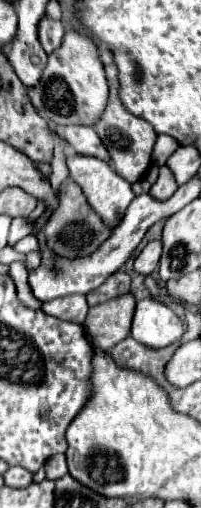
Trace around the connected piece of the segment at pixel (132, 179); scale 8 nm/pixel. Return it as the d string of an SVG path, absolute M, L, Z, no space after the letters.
M106 71L106 79L108 79L108 87L110 87L110 97L108 97L106 111L102 113L102 119L96 123L94 129L96 129L98 137L102 139L104 147L108 149L108 153L110 153L110 157L112 157L112 165L114 165L114 169L118 171L118 175L122 175L128 183L136 183L136 181L140 181L140 179L146 175L146 171L148 171L148 167L150 167L152 147L154 147L154 143L156 143L156 133L154 133L154 129L152 129L146 121L130 115L130 113L120 105L116 71L114 71L114 73L112 73L112 71Z

